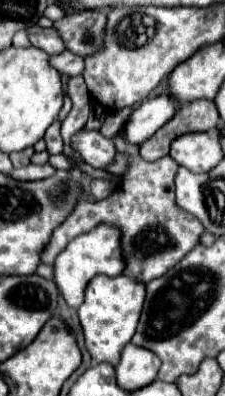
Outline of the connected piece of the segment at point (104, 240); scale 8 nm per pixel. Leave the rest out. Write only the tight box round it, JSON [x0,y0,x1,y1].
[53,226,123,308]

